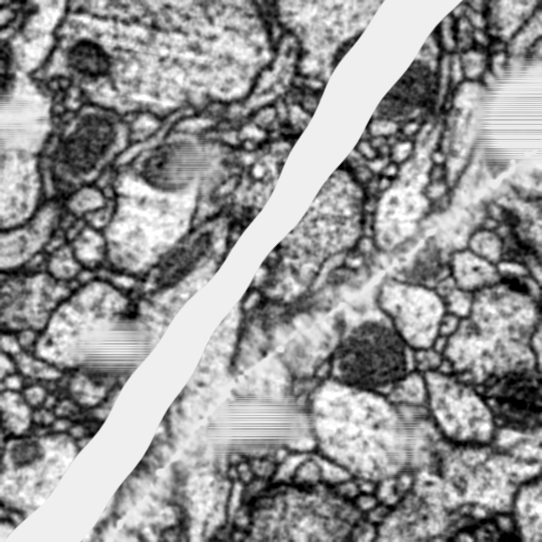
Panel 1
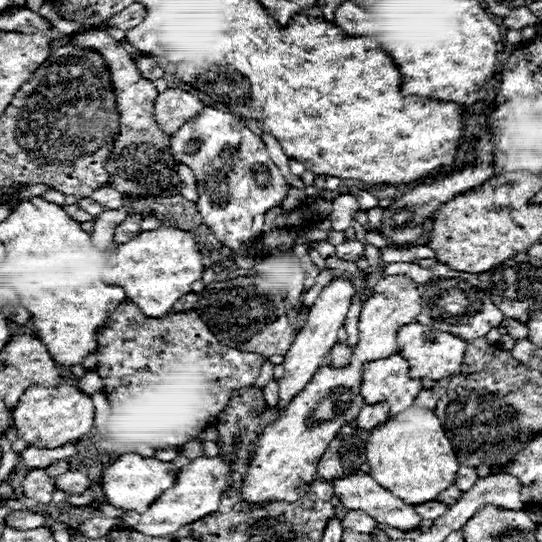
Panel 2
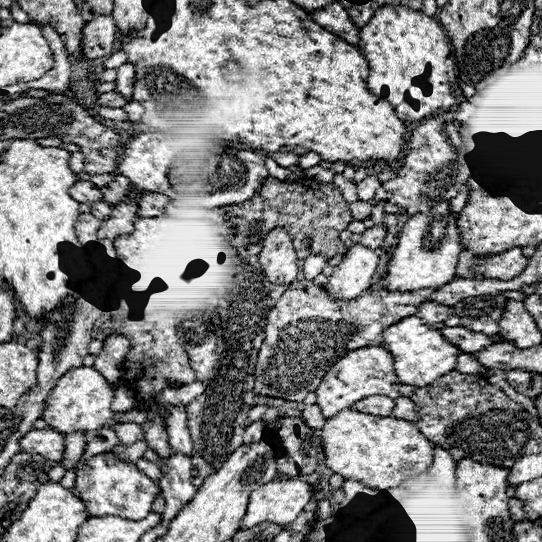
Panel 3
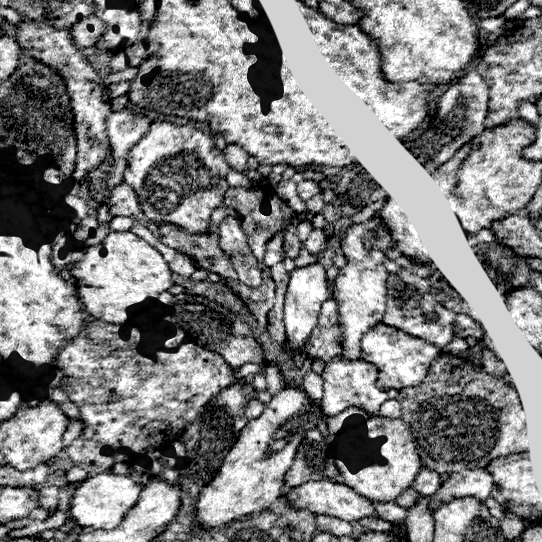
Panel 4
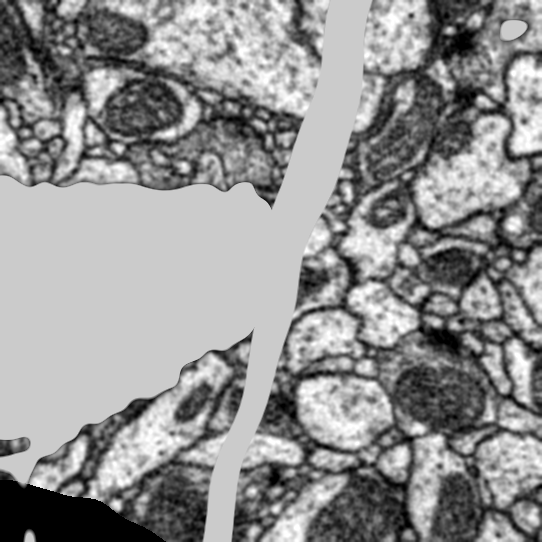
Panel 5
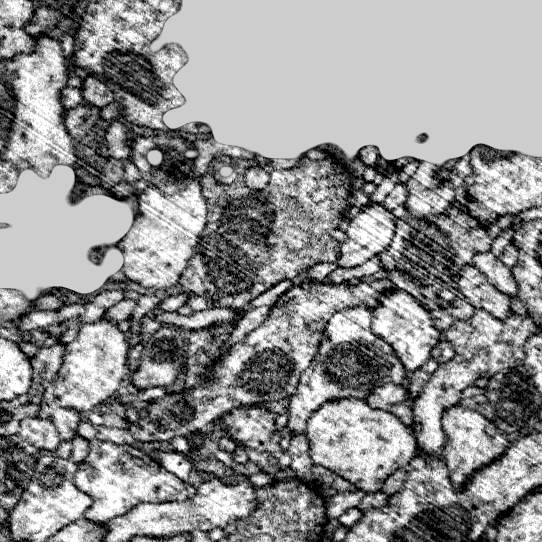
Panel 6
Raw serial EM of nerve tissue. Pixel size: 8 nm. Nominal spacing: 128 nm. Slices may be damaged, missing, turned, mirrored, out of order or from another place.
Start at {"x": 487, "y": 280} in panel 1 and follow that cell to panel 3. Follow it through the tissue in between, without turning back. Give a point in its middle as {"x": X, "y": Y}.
{"x": 517, "y": 328}

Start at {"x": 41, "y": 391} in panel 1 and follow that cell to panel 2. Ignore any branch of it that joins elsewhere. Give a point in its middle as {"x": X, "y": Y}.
{"x": 75, "y": 483}

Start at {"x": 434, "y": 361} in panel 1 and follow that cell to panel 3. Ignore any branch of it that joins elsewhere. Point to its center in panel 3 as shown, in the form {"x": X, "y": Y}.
{"x": 500, "y": 356}

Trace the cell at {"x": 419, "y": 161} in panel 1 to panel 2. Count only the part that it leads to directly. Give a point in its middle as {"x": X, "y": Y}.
{"x": 325, "y": 318}

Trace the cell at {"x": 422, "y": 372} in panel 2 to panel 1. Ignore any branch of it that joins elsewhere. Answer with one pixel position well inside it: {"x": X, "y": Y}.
{"x": 419, "y": 314}

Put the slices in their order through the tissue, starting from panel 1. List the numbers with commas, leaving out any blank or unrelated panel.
1, 6, 3, 5, 4, 2

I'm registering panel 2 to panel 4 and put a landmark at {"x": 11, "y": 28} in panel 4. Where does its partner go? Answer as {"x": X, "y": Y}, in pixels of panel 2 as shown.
{"x": 39, "y": 20}

